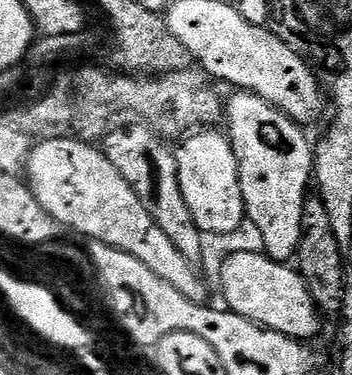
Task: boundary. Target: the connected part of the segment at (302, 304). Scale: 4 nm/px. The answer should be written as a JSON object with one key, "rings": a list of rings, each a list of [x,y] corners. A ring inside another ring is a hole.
{"rings":[[[234,252],[223,262],[218,280],[222,283],[225,307],[262,328],[270,328],[303,342],[309,341],[309,336],[318,332],[320,310],[314,304],[306,280],[289,263],[272,260],[258,252]]]}

